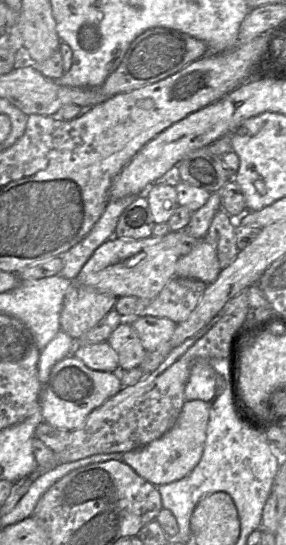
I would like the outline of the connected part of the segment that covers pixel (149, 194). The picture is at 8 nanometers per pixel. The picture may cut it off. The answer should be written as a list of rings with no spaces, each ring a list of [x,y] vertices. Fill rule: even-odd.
[[[176,176],[171,181],[155,182],[145,193],[155,224],[167,222],[178,207],[175,187],[178,181]]]

